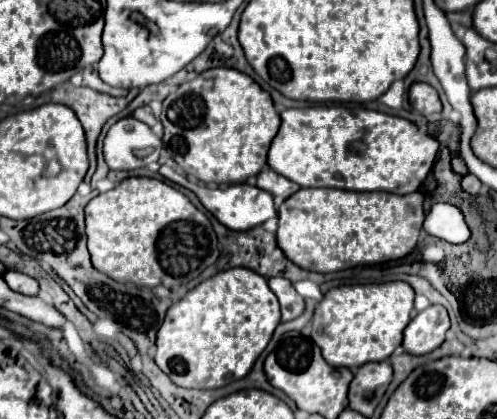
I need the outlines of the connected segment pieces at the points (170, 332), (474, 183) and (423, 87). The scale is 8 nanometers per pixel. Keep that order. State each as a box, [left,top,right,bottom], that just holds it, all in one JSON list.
[[155,267,281,389],[461,173,481,195],[409,83,441,115]]

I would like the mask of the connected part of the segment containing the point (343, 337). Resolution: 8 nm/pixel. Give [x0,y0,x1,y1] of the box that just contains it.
[311,281,413,367]

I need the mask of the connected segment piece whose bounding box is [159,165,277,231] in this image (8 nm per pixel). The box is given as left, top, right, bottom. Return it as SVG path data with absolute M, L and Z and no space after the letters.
M161 165L159 173L161 173L165 179L169 179L169 181L173 181L173 183L179 183L179 185L183 185L183 187L187 187L187 189L191 189L191 191L199 197L199 201L203 203L203 207L205 207L207 211L211 211L213 217L215 217L221 225L225 225L227 229L247 231L247 229L253 229L253 227L261 225L261 223L265 223L267 219L271 219L271 217L277 215L277 213L275 213L275 205L273 205L273 197L271 197L269 193L261 191L259 187L251 187L251 185L247 185L247 183L241 183L241 185L229 185L229 187L225 187L225 189L221 189L221 187L209 189L209 187L201 187L201 185L189 183L183 175L175 173L175 171L173 171L171 167L167 167L167 165Z

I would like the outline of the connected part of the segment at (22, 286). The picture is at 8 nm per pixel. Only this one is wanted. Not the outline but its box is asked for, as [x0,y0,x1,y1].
[3,271,39,297]

